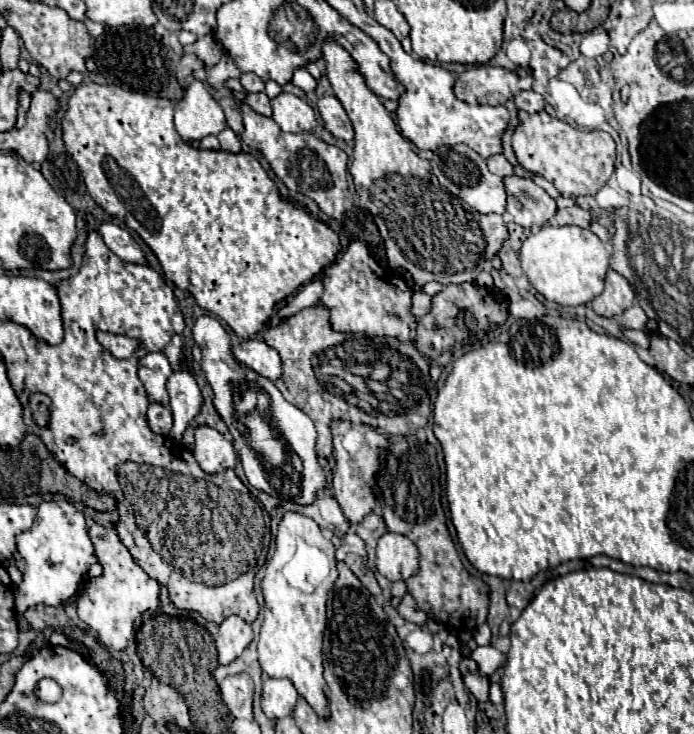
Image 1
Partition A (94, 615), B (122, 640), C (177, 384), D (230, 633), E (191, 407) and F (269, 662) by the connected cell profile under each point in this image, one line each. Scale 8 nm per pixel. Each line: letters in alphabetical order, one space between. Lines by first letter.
A B
C E
D
F

